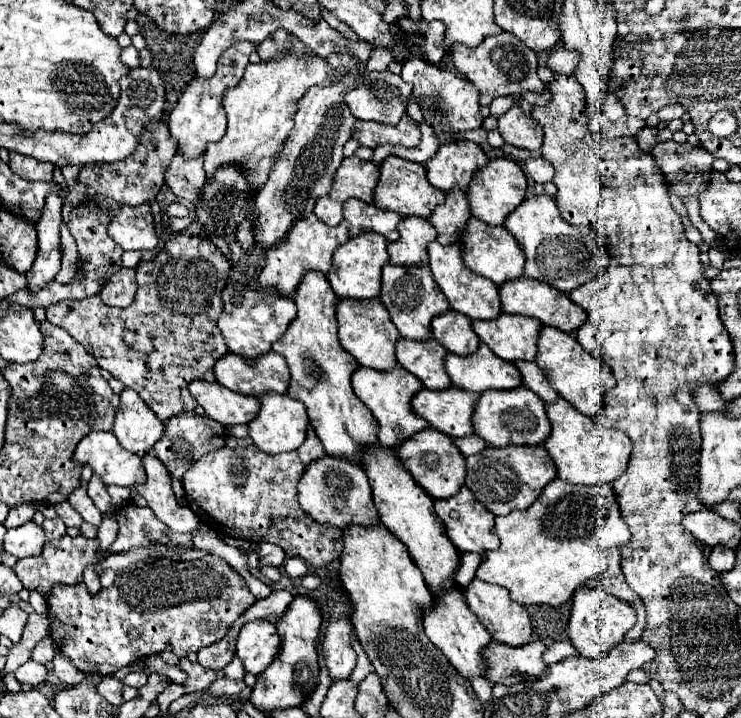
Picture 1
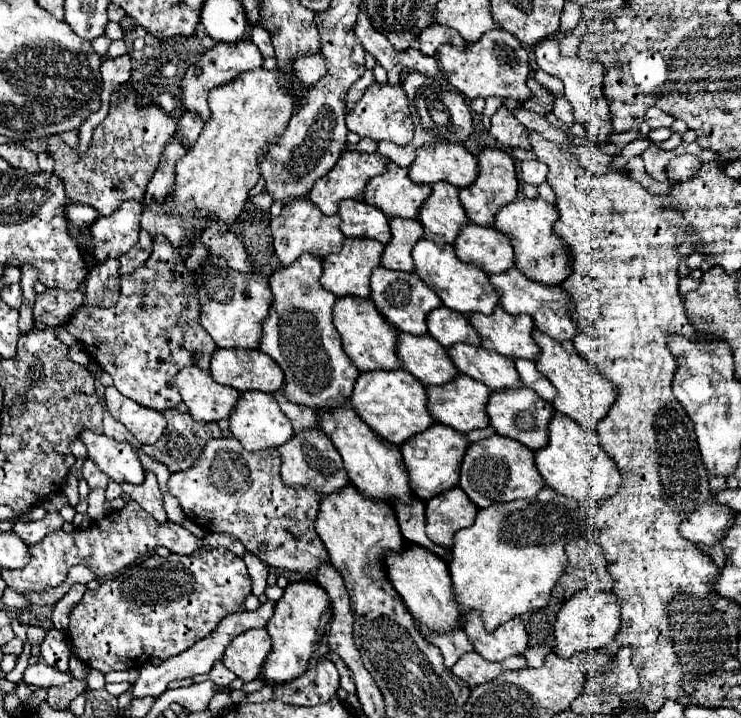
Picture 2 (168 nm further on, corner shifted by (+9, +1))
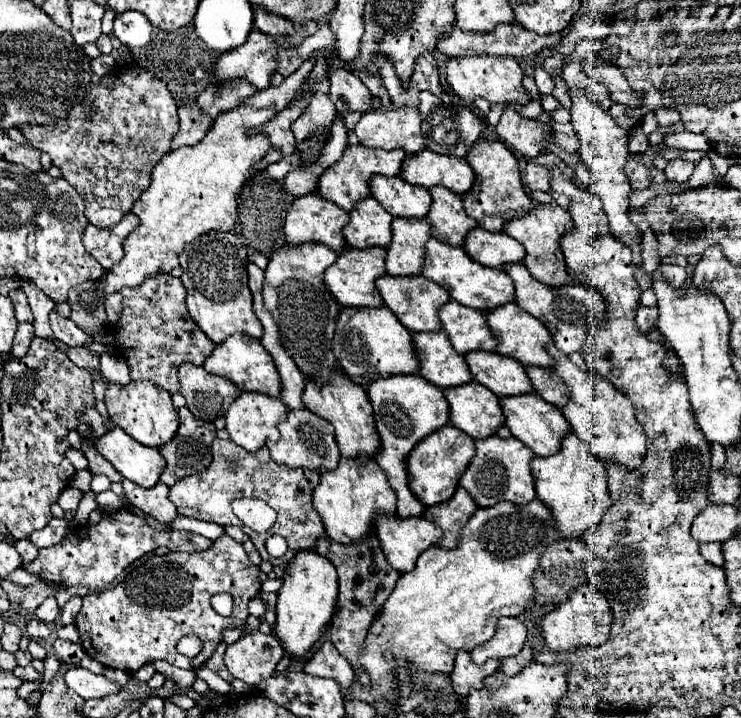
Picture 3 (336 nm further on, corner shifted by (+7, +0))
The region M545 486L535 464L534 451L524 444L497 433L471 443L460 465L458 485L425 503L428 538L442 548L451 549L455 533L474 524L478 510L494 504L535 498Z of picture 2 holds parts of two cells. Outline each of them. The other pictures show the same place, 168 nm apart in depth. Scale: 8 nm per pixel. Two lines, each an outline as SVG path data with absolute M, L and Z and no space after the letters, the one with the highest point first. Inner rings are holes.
M497 433L467 447L460 465L458 485L480 509L494 504L535 498L546 486L537 470L534 451L517 440L499 436Z
M459 485L425 503L426 533L436 545L451 549L455 533L475 523L478 508Z

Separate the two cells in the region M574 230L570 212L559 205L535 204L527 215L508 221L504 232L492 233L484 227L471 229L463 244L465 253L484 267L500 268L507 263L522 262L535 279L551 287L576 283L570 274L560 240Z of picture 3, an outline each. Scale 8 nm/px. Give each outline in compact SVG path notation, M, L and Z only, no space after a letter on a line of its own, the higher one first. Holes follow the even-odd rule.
M535 204L527 215L508 221L504 226L504 233L512 239L519 241L526 252L522 261L523 265L535 279L546 283L551 287L561 287L576 283L576 279L570 274L567 262L563 254L560 240L574 230L570 212L562 209L559 205Z
M480 226L469 231L463 249L476 263L491 268L522 262L526 255L519 241L512 239L504 232L492 233Z

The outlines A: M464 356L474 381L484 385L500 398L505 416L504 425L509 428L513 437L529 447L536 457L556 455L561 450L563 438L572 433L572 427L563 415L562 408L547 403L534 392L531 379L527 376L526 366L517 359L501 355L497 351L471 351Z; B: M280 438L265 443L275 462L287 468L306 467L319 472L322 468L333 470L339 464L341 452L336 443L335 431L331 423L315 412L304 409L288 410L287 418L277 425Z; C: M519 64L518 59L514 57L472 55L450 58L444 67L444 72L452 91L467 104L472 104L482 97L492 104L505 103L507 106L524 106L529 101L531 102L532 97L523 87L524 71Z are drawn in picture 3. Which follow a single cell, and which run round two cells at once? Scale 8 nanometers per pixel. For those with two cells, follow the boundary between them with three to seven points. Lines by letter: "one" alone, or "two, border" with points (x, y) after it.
A: two, border (533, 392), (516, 394), (500, 398)
B: one
C: one

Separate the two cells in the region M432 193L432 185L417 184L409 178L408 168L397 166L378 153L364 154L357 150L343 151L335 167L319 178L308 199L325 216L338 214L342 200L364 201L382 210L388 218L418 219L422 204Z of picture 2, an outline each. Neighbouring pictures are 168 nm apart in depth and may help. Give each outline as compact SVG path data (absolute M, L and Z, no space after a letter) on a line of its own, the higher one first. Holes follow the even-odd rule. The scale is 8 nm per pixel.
M357 150L343 151L335 167L329 170L328 174L319 178L316 185L313 186L308 199L313 202L314 206L321 210L325 216L333 216L338 214L338 208L342 200L351 199L364 201L364 190L367 187L369 180L375 178L378 174L386 170L390 160L387 157L382 157L378 153L364 154Z
M389 162L383 173L367 183L364 202L379 208L388 218L418 219L422 204L431 193L432 185L413 182L407 167Z

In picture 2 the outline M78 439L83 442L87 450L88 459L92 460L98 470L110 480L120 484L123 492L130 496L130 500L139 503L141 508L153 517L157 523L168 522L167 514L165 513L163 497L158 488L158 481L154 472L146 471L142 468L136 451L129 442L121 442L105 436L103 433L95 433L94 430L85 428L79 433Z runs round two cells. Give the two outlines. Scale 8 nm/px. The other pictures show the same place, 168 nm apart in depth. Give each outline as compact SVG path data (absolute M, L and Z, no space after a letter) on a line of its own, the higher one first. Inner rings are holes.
M89 428L79 433L78 439L85 445L88 459L110 480L118 484L144 482L146 470L142 468L136 451L129 442L114 440Z
M146 471L144 482L141 484L130 484L123 482L120 484L123 492L130 496L130 500L139 503L141 508L153 517L157 523L168 522L165 513L163 497L158 488L158 481L154 472Z

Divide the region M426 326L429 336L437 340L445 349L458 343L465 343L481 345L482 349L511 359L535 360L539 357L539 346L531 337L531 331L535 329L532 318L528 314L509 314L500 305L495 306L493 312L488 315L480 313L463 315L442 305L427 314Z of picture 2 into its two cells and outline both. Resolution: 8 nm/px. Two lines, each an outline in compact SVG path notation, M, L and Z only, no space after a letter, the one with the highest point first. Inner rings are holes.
M439 306L427 314L426 326L432 336L445 349L458 343L480 345L479 333L473 329L468 315L455 312L447 306Z
M497 305L491 314L473 313L468 320L479 333L482 349L511 359L539 357L539 346L531 337L534 322L528 314L509 314Z

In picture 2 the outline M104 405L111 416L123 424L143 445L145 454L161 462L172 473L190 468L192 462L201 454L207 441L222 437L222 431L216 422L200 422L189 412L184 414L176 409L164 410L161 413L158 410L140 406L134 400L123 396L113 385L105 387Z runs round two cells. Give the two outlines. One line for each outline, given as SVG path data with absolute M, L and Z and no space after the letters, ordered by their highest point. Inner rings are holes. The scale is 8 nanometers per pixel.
M105 387L104 405L115 420L119 421L142 445L157 442L166 428L166 418L158 410L140 406L126 398L115 388Z
M168 409L163 411L163 416L166 418L167 424L163 435L151 445L143 445L145 454L150 458L161 462L169 471L179 472L191 467L207 441L222 437L222 431L216 422L200 422L189 414L189 412L179 412L176 409Z

